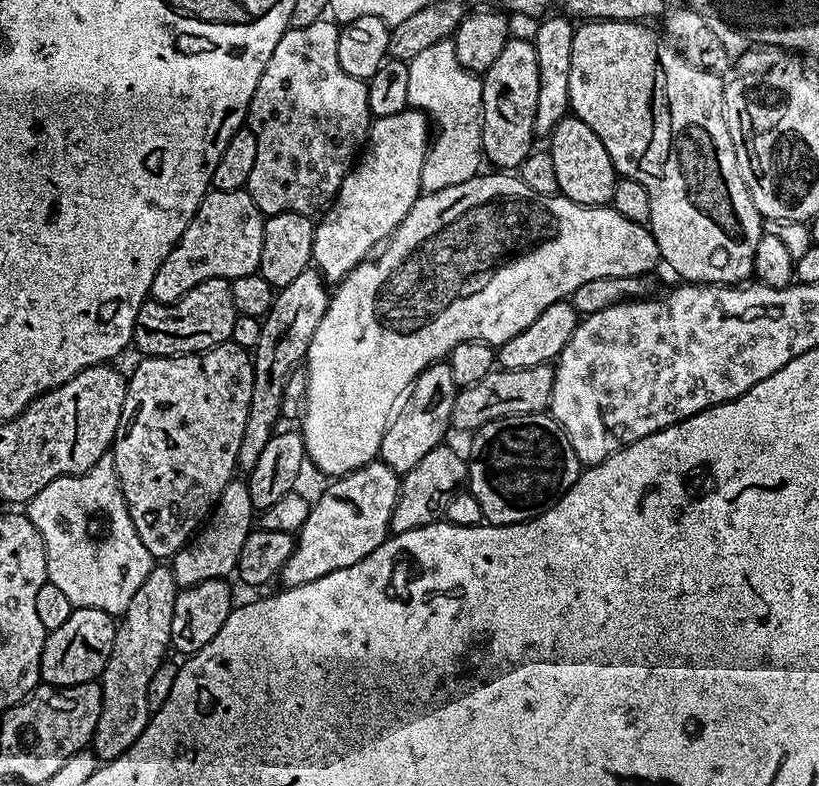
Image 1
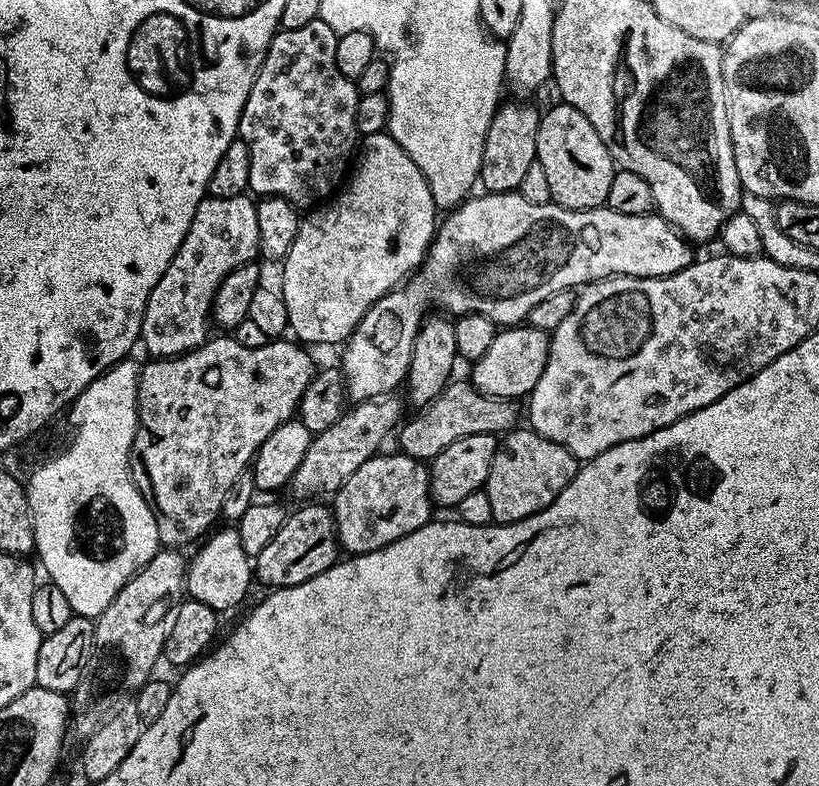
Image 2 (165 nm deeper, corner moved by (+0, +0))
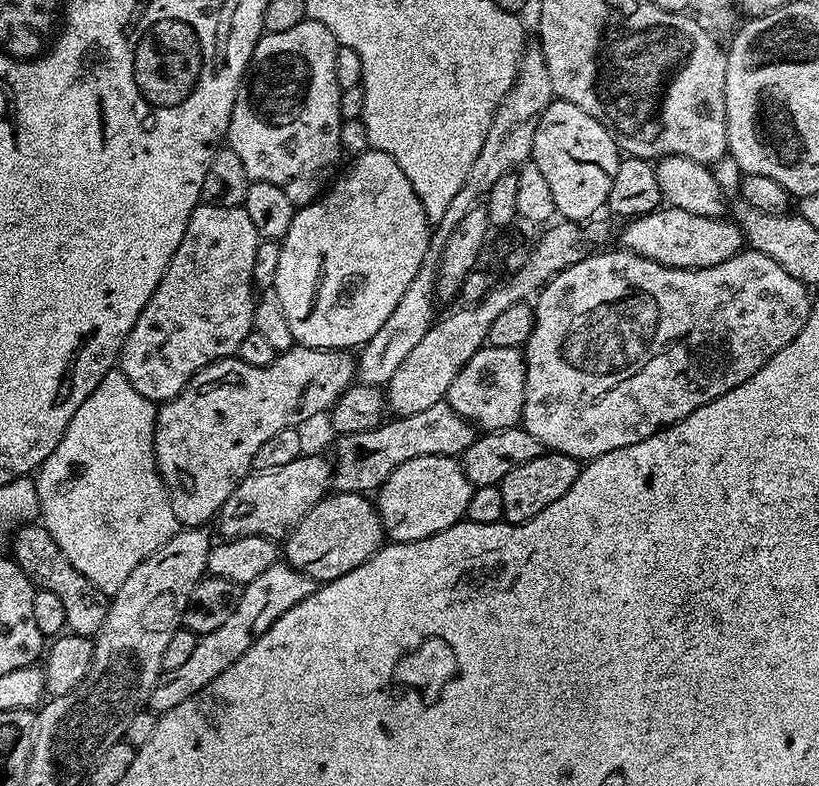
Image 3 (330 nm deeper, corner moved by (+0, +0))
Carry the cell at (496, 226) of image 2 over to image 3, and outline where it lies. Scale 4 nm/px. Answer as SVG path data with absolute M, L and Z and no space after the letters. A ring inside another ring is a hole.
M661 206L656 211L638 216L627 221L624 228L623 247L627 251L645 256L668 268L705 268L718 266L718 262L726 262L726 258L736 255L745 247L744 233L740 231L739 224L728 218L702 218L698 214L686 214L686 210Z

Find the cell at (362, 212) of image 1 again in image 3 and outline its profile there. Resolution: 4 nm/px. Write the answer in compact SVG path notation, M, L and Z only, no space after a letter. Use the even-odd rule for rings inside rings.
M375 150L362 153L351 163L348 172L341 171L331 181L330 187L323 195L310 204L297 207L294 218L290 222L290 230L284 235L283 240L279 241L280 253L278 254L274 299L282 306L282 310L286 310L286 322L290 322L290 334L293 341L305 348L356 350L367 344L370 338L374 338L374 334L378 334L378 330L382 330L386 318L390 318L390 314L394 314L394 306L398 306L398 302L402 302L402 294L406 294L406 286L410 286L410 282L414 282L414 274L418 274L428 253L430 221L424 212L418 194L414 194L414 186L410 186L410 178L406 178L406 174L402 174L402 166L398 166L398 162L394 162L394 158L390 158L390 154Z

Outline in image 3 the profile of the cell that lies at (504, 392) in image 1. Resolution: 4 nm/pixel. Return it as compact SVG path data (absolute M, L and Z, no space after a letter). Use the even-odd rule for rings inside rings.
M447 399L434 402L418 414L381 422L365 432L341 435L335 441L336 460L332 464L331 487L338 492L372 494L385 478L402 462L423 456L459 457L476 440L478 432L471 420L464 420L449 405Z

